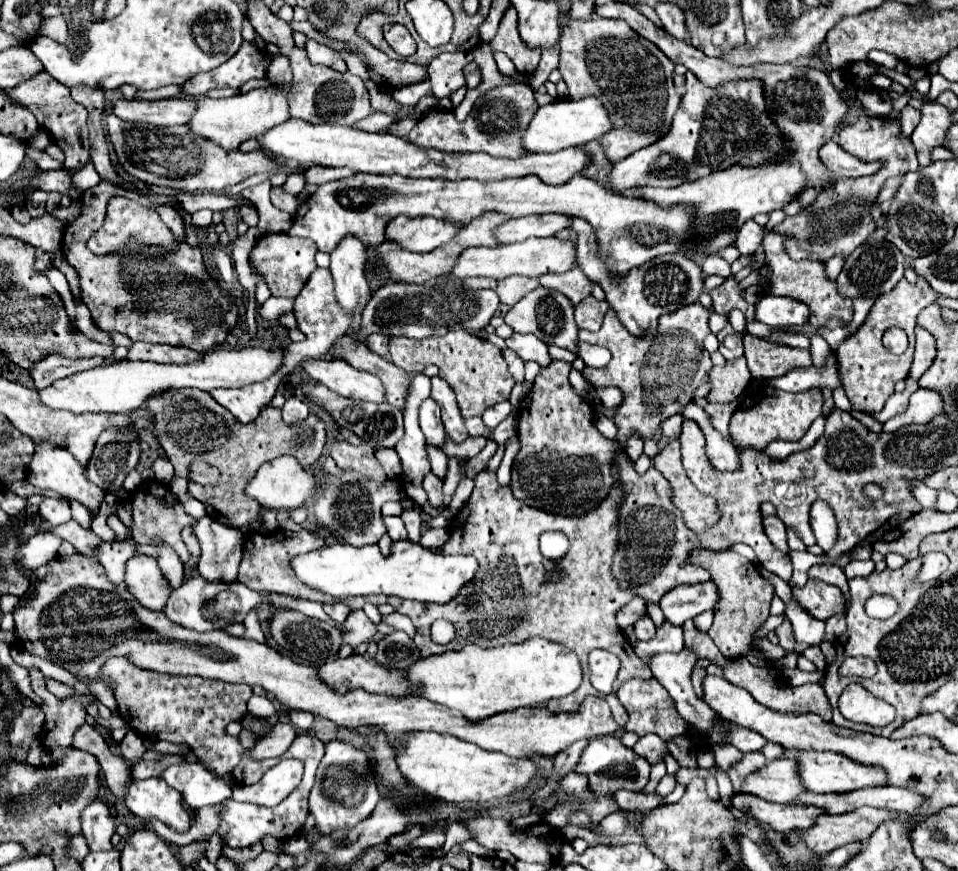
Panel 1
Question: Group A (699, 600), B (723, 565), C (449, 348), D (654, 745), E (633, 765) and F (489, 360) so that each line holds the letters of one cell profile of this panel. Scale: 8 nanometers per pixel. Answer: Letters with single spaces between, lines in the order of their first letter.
A
B
C F
D
E

